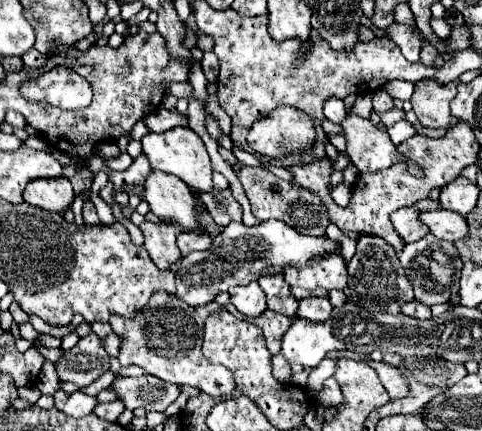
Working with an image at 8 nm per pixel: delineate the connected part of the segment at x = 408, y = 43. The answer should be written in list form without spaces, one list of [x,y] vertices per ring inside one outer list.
[[[392,24],[392,28],[388,28],[386,32],[388,38],[392,38],[396,42],[396,46],[402,50],[404,58],[408,62],[418,62],[418,56],[420,56],[420,50],[424,46],[424,36],[418,36],[414,32],[414,26],[412,24]]]

